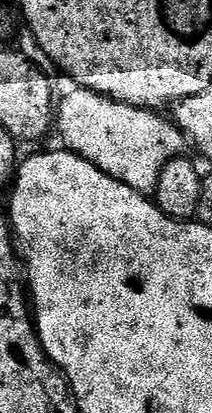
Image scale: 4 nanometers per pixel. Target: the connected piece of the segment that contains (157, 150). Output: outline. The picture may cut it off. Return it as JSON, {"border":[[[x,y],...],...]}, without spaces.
{"border":[[[72,88],[72,91],[65,96],[64,99],[59,99],[58,105],[54,110],[54,130],[55,133],[60,133],[63,149],[67,150],[69,154],[76,154],[82,160],[86,160],[90,164],[94,164],[94,168],[98,168],[102,172],[106,172],[106,176],[110,176],[114,180],[118,180],[122,184],[126,184],[130,188],[134,188],[139,194],[151,195],[155,191],[158,184],[158,176],[162,174],[162,168],[175,158],[181,157],[185,153],[184,146],[186,147],[186,139],[184,133],[176,126],[175,121],[164,118],[159,118],[159,113],[151,110],[142,110],[138,106],[128,106],[125,102],[115,102],[113,98],[105,98],[103,94],[95,94],[92,90],[85,90],[83,88]]]}

